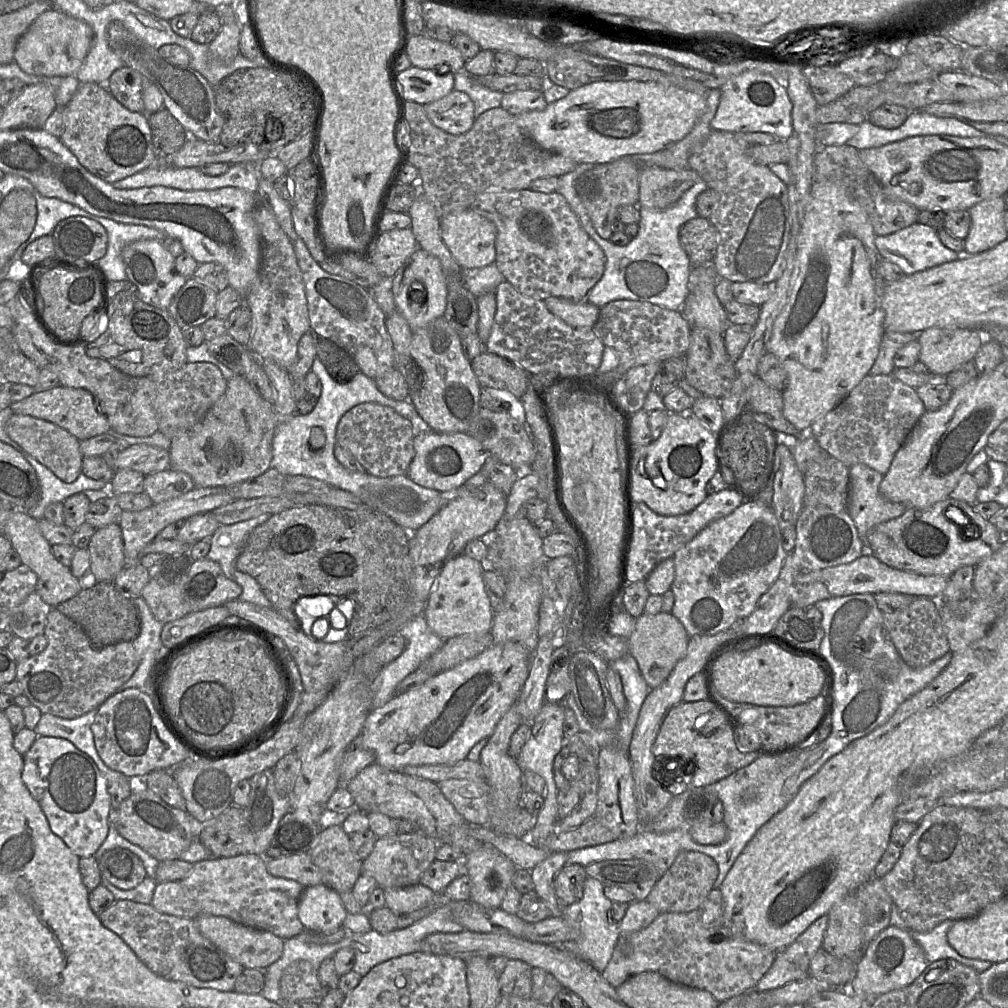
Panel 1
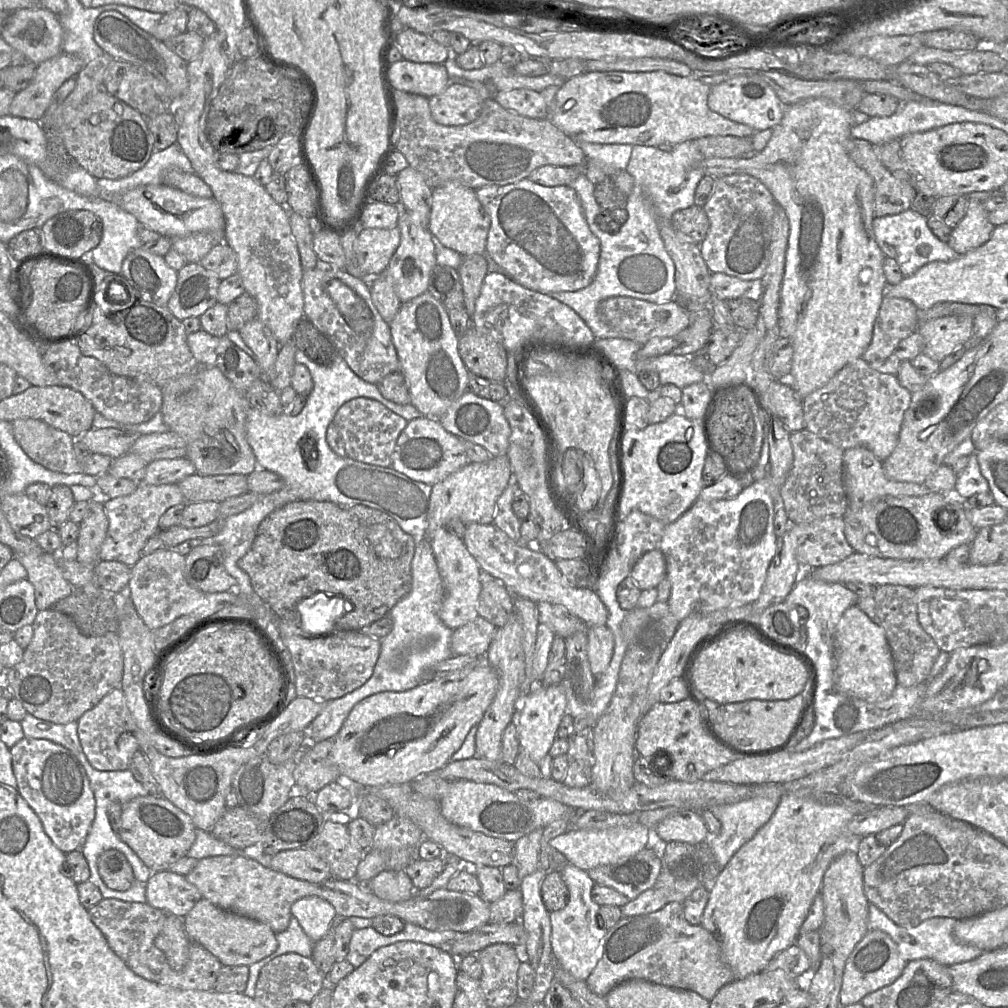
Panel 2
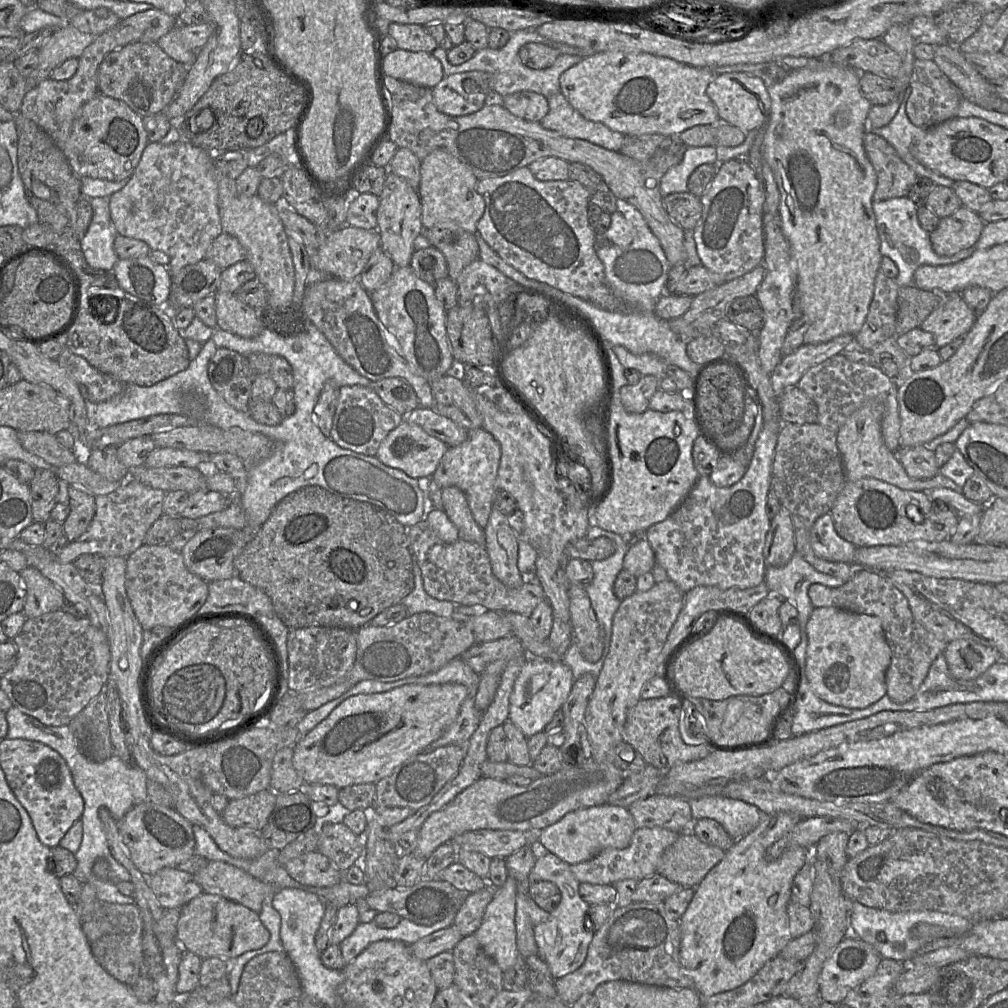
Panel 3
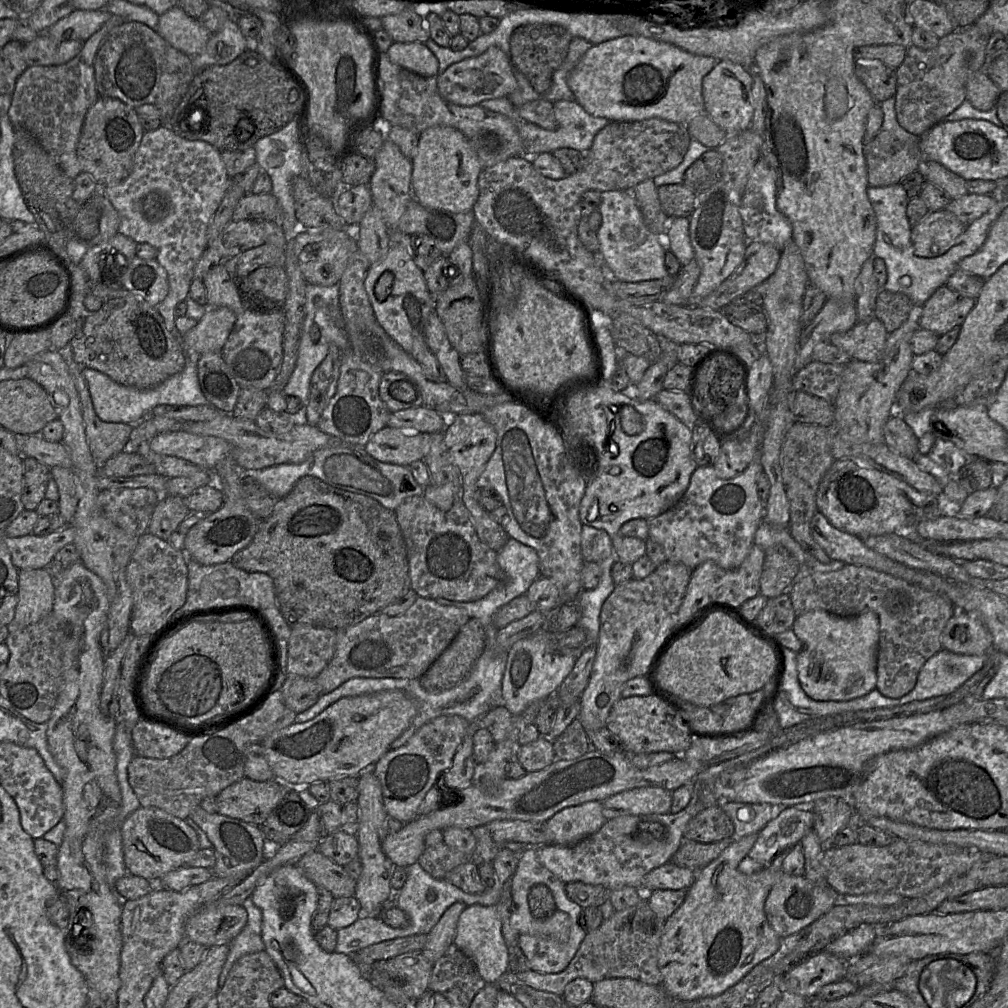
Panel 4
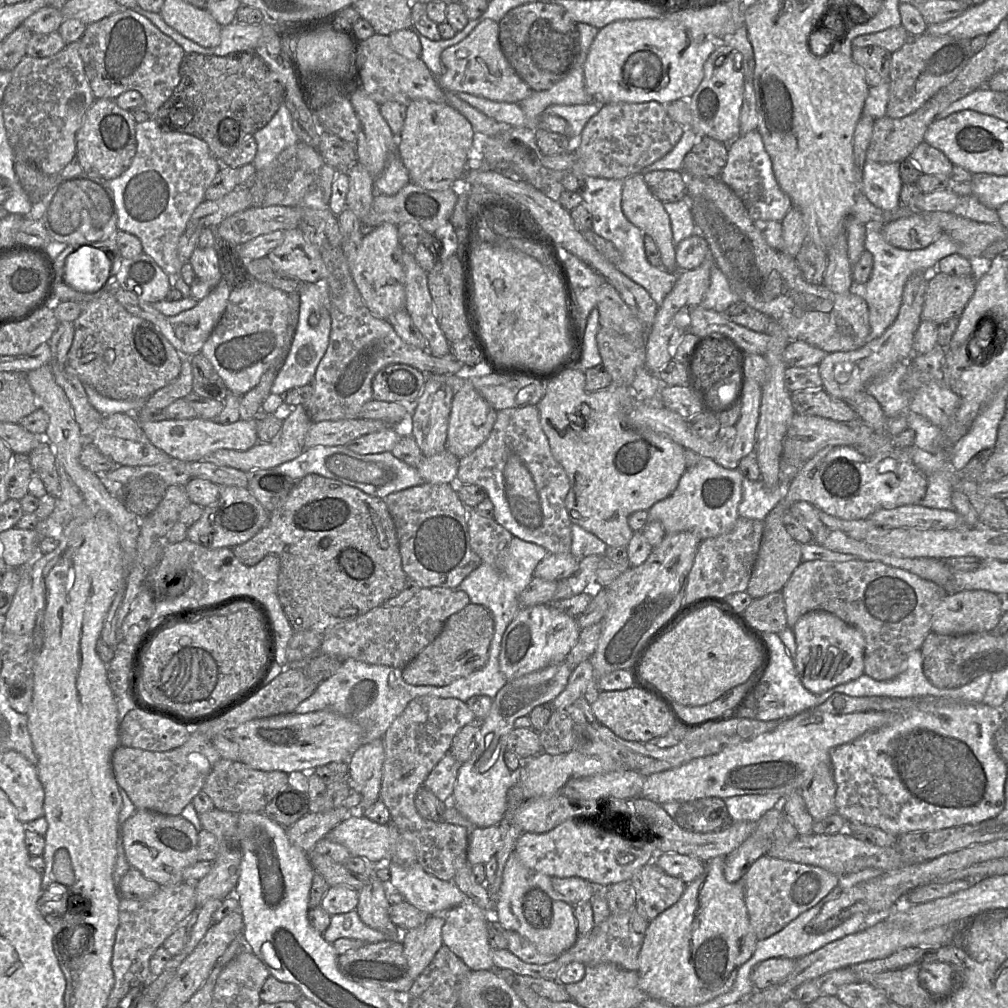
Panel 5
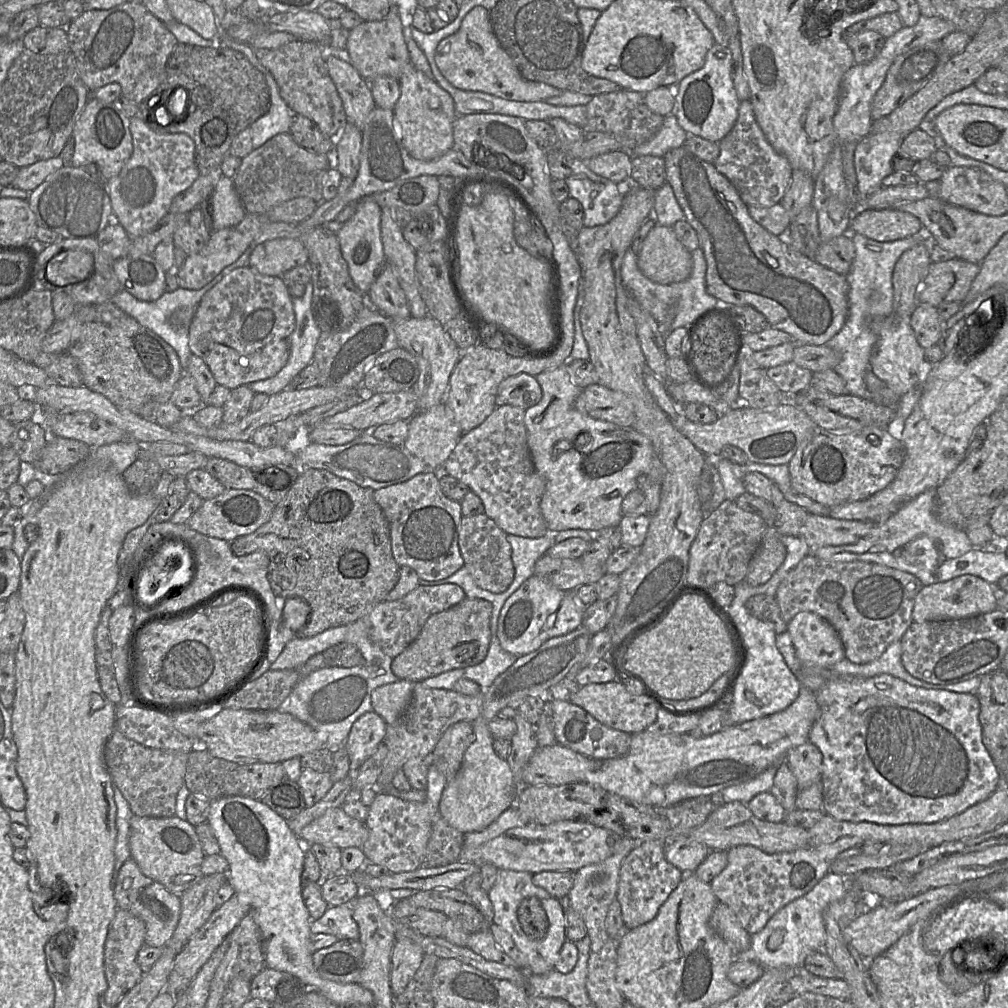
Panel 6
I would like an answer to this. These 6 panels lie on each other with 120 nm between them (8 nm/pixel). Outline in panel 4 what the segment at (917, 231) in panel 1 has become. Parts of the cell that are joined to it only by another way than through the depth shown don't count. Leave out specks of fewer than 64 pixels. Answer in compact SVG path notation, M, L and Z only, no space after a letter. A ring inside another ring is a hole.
M901 183L882 187L867 187L867 195L872 204L876 218L877 230L873 246L873 256L885 261L887 280L882 287L893 293L907 295L914 308L922 308L923 304L942 285L957 268L958 263L966 256L977 252L987 238L991 225L995 222L1003 209L1007 199L998 198L998 202L981 217L967 224L965 231L946 253L937 257L921 257L914 253L911 242L912 223L907 217L906 209L909 197Z

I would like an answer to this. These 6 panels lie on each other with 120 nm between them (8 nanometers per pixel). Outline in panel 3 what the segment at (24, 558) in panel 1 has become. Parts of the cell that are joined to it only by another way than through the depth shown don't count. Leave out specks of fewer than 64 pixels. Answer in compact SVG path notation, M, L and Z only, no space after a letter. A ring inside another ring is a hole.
M27 565L19 575L25 588L25 601L21 613L26 618L35 618L64 606L65 598L61 589L39 570Z

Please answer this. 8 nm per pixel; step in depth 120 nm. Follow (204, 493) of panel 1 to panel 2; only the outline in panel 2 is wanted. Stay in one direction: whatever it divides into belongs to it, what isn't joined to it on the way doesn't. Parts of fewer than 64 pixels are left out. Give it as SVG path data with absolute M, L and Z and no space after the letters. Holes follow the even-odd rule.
M139 483L136 490L130 495L103 499L109 527L100 548L100 560L117 561L129 567L135 565L141 557L141 550L147 540L159 531L161 516L169 508L185 501L177 484L155 486L142 483Z

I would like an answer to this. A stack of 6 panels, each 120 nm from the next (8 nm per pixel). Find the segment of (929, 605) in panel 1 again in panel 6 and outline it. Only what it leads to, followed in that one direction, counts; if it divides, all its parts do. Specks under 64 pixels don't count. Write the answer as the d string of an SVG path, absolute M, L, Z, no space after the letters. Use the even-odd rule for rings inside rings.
M808 555L779 584L776 600L782 619L788 624L798 613L812 612L830 623L838 633L845 656L854 664L866 664L879 658L893 643L899 642L913 620L915 597L924 584L914 575L877 563L837 562Z

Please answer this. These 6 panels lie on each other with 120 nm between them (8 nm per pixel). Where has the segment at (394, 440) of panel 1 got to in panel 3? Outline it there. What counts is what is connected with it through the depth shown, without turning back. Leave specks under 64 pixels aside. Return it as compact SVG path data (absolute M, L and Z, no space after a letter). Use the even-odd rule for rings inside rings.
M360 385L343 386L338 390L330 437L341 448L376 456L382 441L402 422L404 417L387 406L374 389Z

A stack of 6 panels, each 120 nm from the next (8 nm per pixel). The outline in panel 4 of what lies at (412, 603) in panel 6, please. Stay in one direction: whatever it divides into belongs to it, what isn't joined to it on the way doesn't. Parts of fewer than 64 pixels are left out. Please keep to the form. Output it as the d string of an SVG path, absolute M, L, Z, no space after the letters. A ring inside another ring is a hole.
M417 597L412 606L399 616L377 613L362 622L337 631L336 650L332 660L315 678L319 695L327 694L349 679L406 678L419 679L447 649L470 617L464 609L439 604L435 599Z

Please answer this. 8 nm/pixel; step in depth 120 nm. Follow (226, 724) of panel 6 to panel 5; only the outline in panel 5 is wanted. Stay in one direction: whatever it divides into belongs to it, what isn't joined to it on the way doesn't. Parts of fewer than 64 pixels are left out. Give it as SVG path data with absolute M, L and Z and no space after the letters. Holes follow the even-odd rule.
M326 710L252 719L229 731L240 747L238 762L256 770L286 774L293 771L308 773L331 762L347 762L365 744L365 731L357 723Z

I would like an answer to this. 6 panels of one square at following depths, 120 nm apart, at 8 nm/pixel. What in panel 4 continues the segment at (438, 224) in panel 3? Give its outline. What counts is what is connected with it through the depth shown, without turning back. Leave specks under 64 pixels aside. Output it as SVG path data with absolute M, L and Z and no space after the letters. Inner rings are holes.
M446 126L424 130L418 135L415 153L410 161L411 190L420 205L452 213L472 210L479 195L477 177L482 165L462 132Z

